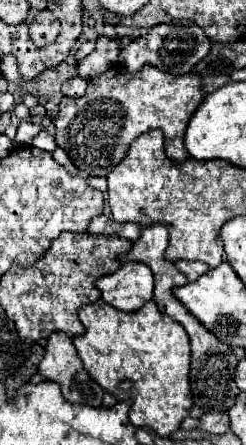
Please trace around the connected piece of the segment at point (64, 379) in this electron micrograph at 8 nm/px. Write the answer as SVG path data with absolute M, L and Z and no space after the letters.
M52 333L46 355L38 365L38 373L62 387L62 395L70 403L102 405L104 389L86 373L72 339L66 333Z

